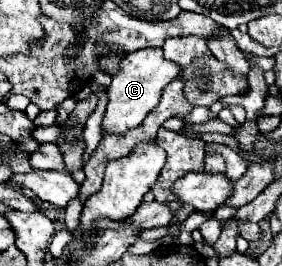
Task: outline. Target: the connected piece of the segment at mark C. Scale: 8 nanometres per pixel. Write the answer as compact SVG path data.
M145 48L139 52L131 52L121 60L119 72L113 76L113 82L109 86L109 104L105 108L105 116L101 122L103 132L125 136L127 130L137 128L143 124L145 116L159 104L161 90L177 78L179 64L169 62L163 58L161 48Z

